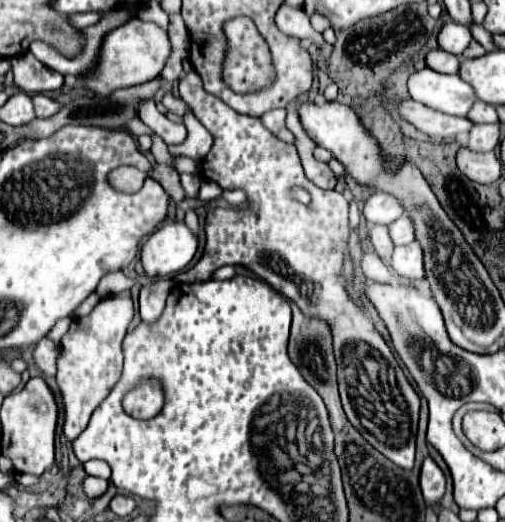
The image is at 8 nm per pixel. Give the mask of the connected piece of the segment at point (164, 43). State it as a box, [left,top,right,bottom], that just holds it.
[84,17,172,97]

